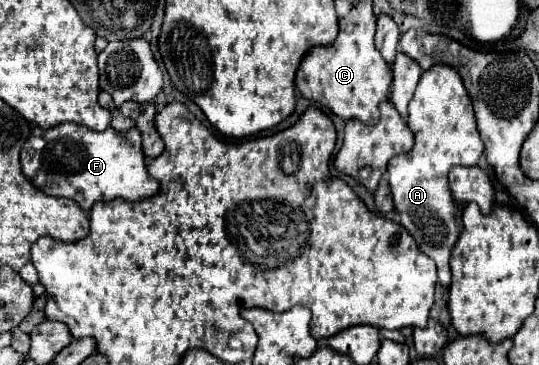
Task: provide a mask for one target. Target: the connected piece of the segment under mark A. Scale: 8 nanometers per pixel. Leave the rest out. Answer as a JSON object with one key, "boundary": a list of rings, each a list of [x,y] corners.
{"boundary":[[[435,64],[421,76],[409,104],[407,124],[415,134],[415,146],[405,154],[405,160],[403,156],[395,156],[389,162],[387,180],[401,224],[415,238],[419,250],[435,260],[439,282],[447,288],[451,282],[449,254],[463,230],[459,220],[463,206],[455,204],[447,174],[453,166],[475,166],[483,154],[473,104],[455,70]]]}

